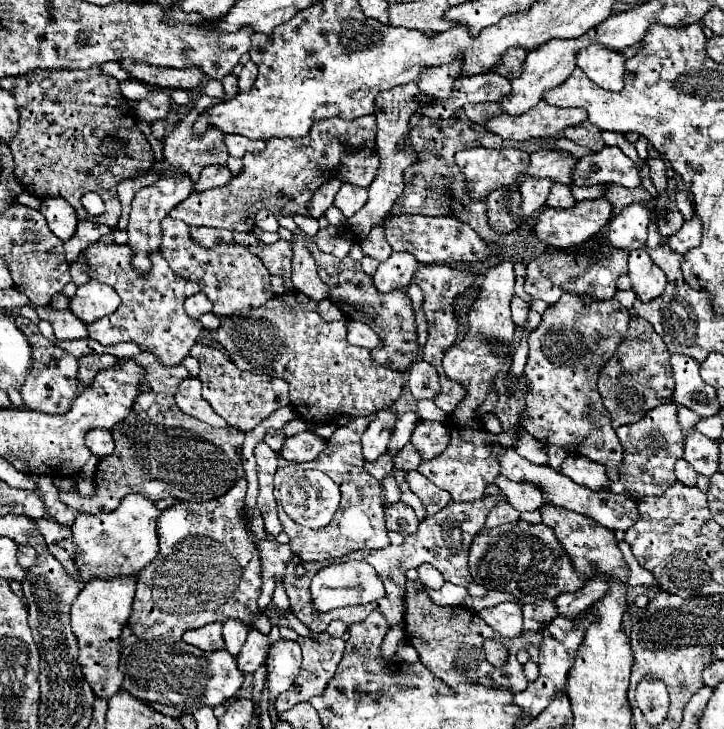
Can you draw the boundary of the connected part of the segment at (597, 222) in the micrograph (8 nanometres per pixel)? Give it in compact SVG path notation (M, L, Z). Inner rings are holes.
M593 199L593 201L581 201L569 209L543 209L533 225L533 235L543 247L553 249L571 249L577 245L583 245L585 241L593 239L601 227L605 227L611 219L611 203L605 199Z

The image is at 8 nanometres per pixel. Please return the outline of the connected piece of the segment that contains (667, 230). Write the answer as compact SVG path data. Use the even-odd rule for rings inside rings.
M671 211L669 215L665 215L663 219L661 219L661 223L659 223L659 231L665 235L665 237L669 237L669 235L675 235L679 229L681 229L681 225L683 225L683 215L679 215L679 211Z

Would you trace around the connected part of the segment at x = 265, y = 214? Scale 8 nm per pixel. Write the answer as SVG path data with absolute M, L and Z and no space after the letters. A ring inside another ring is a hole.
M261 209L257 215L255 215L255 225L261 227L263 231L277 231L279 229L279 223L277 223L277 217L267 211L267 209Z

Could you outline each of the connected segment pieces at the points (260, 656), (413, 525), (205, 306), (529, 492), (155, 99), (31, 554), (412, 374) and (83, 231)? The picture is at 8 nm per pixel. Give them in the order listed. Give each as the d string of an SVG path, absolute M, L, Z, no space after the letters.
M259 629L249 631L249 637L247 637L241 653L237 655L237 661L241 663L241 671L253 673L255 669L259 669L265 663L269 649L271 649L269 635L261 633Z
M397 501L385 507L385 521L387 521L389 531L399 531L401 535L409 535L417 531L417 525L419 525L419 519L413 507L405 505L403 501Z
M195 293L195 295L185 299L185 311L187 311L189 317L201 319L201 315L211 311L211 303L209 303L209 299L203 293Z
M499 475L495 485L507 495L507 501L519 511L533 511L543 503L543 491L535 483L515 483Z
M151 91L143 101L137 103L137 117L147 125L159 119L167 119L169 111L171 111L171 99L161 91Z
M19 547L19 565L31 567L37 563L37 551L31 547Z
M415 361L407 371L407 385L415 399L435 399L439 391L439 373L431 363Z
M79 221L75 235L65 243L67 263L73 263L83 249L87 249L91 243L95 243L99 237L107 235L109 231L111 231L111 227L107 227L107 225L97 225L93 221Z

